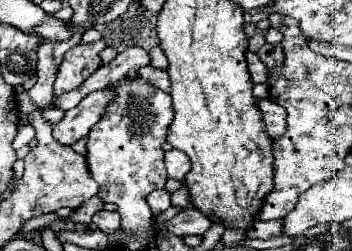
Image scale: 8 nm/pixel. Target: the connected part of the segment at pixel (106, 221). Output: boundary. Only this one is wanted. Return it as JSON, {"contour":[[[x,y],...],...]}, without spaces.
{"contour":[[[102,209],[92,217],[92,223],[96,223],[100,231],[110,233],[110,231],[116,231],[120,227],[120,215],[116,211],[104,211]]]}

